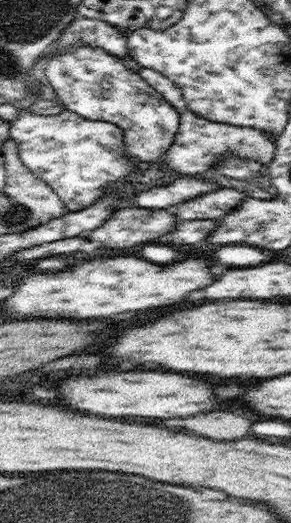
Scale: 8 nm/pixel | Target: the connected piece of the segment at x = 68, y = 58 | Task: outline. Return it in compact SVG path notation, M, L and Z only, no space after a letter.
M76 44L54 54L45 74L62 107L90 121L107 121L124 132L124 148L143 162L152 163L162 157L174 142L180 115L136 71L126 67L119 57L90 44Z

